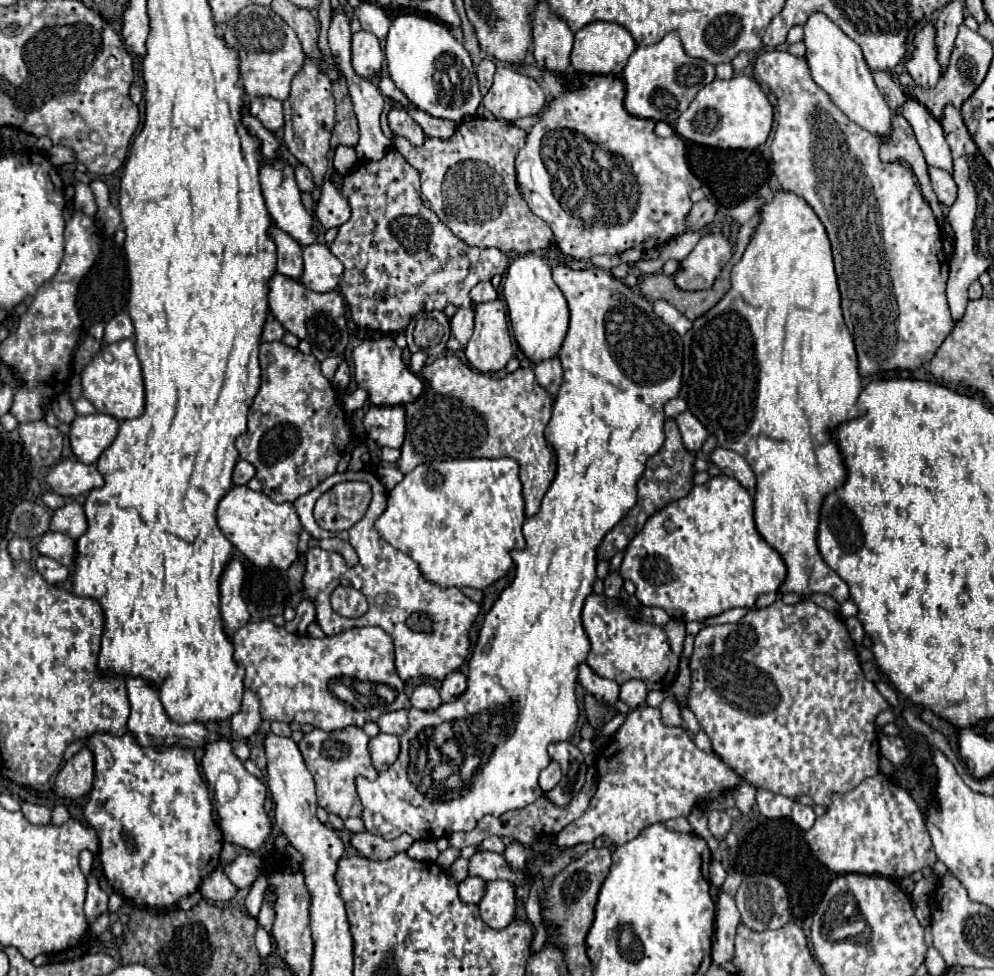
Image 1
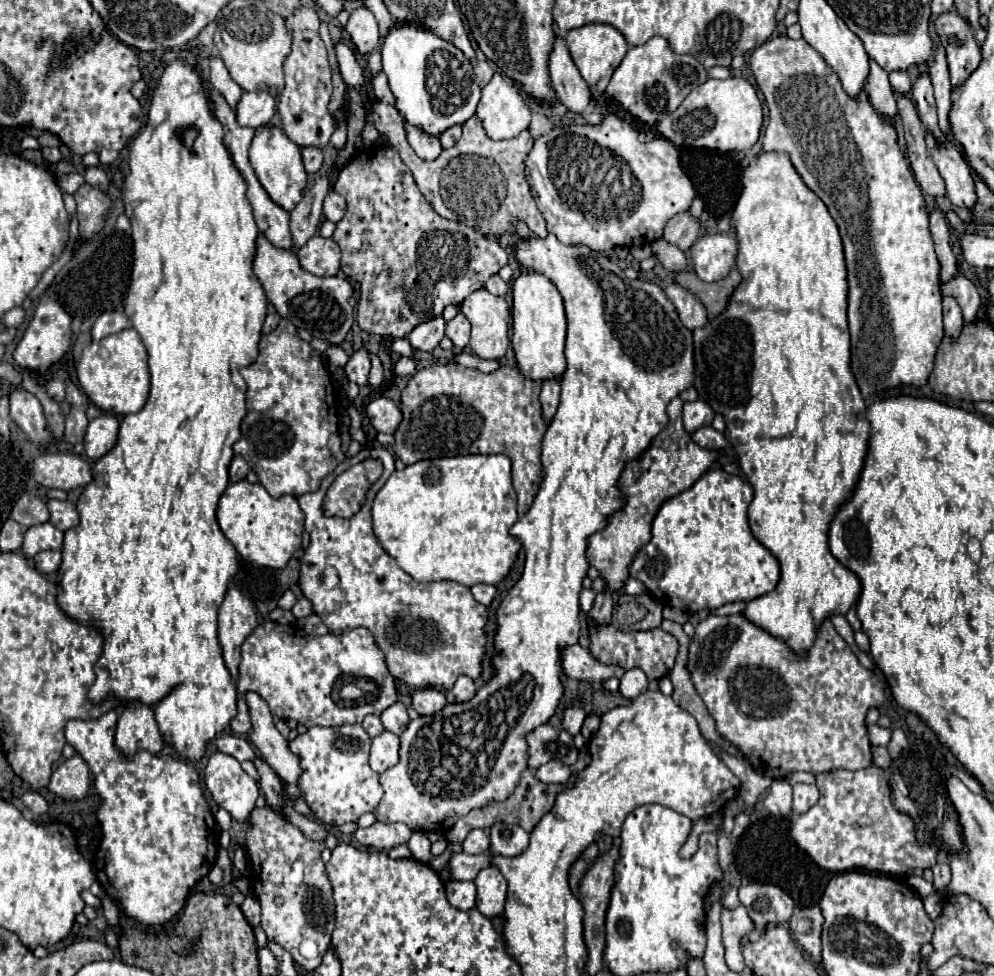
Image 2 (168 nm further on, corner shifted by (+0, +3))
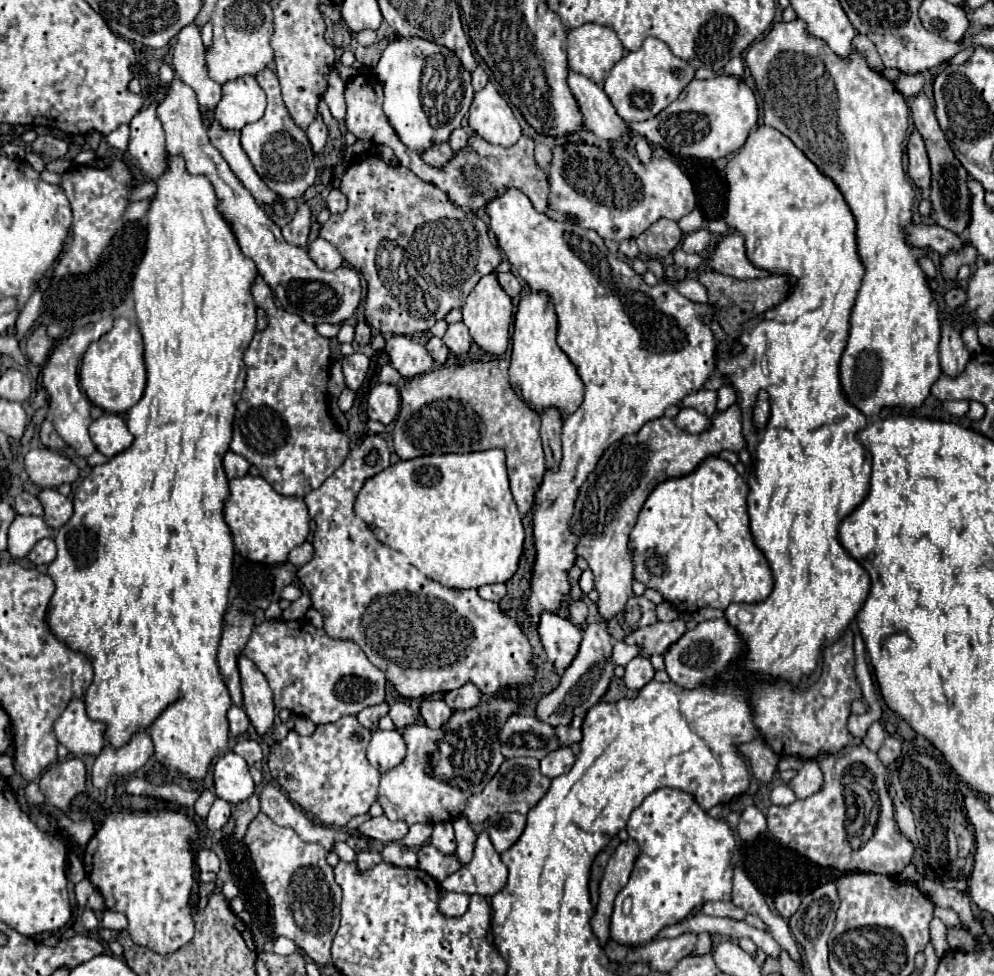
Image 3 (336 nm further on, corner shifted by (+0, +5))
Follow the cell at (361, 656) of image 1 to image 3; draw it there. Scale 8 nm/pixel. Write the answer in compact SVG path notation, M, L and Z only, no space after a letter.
M264 620L262 624L254 626L252 636L248 638L242 654L250 658L262 674L268 678L268 684L274 692L276 710L288 708L294 714L302 714L310 718L314 724L328 724L336 722L342 716L356 716L366 706L376 706L384 702L384 684L386 676L382 670L370 664L362 648L348 640L334 640L326 636L324 630L314 628L308 620Z

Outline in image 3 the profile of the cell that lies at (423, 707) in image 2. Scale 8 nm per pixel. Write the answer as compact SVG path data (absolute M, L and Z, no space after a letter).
M426 698L420 704L420 714L422 714L424 722L428 724L428 728L438 730L450 720L452 708L442 698Z

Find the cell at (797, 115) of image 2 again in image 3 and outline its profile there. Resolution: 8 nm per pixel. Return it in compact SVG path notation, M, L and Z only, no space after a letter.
M796 18L792 22L776 22L772 26L772 30L762 38L762 40L756 40L748 52L746 52L746 58L744 58L746 66L750 68L752 72L752 78L756 82L756 90L760 92L762 96L762 102L764 102L764 124L780 130L782 134L786 134L826 176L830 176L838 188L842 190L854 218L856 218L856 224L858 224L858 254L864 262L864 268L866 268L866 274L862 278L862 286L858 290L858 296L856 296L856 304L852 308L852 314L850 314L850 336L848 336L848 342L846 342L846 348L842 352L842 358L840 358L840 384L842 384L842 392L846 396L846 400L856 406L864 416L874 416L874 414L880 414L882 408L894 408L894 406L900 406L900 408L918 408L922 406L922 402L926 400L926 396L930 394L930 386L938 380L940 376L940 362L938 362L938 342L940 342L940 320L938 320L938 306L936 306L936 300L928 288L928 282L926 282L926 274L920 270L918 266L918 258L922 254L926 254L924 250L920 248L912 248L906 244L904 240L904 234L902 234L902 228L904 224L908 224L912 220L912 212L914 212L914 206L916 206L916 200L914 200L914 188L910 186L904 170L902 170L902 142L904 138L908 136L908 106L904 102L904 96L894 88L894 84L884 78L880 72L874 72L872 68L868 68L868 62L864 60L864 56L860 56L860 52L852 50L852 56L848 56L848 60L844 60L842 56L836 56L828 44L824 44L824 40L820 38L814 38L806 24Z

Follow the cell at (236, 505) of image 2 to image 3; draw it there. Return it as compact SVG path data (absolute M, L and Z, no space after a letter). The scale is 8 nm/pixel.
M242 476L230 480L230 498L224 508L226 522L232 530L236 550L262 564L284 564L290 550L306 542L310 532L310 516L300 496L280 496L262 476Z

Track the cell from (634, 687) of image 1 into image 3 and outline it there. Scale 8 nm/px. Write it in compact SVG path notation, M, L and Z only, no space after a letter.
M636 656L634 660L628 662L626 666L626 674L624 674L624 682L628 688L632 690L640 690L644 684L648 684L654 678L654 668L650 664L648 658L644 656Z

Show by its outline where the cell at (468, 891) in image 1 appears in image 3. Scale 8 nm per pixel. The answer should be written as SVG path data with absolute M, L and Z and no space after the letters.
M440 892L440 914L448 916L448 918L456 918L462 916L468 910L468 902L470 896L468 894L460 894L460 892Z

